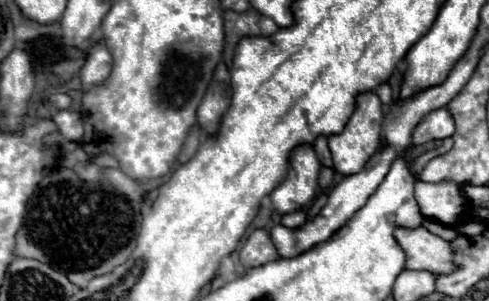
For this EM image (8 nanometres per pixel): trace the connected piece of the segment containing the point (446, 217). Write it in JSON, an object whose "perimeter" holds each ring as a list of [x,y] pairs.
{"perimeter":[[[416,179],[414,197],[424,217],[444,225],[456,225],[462,219],[462,213],[470,209],[470,203],[460,197],[460,185],[452,181],[426,183]]]}

